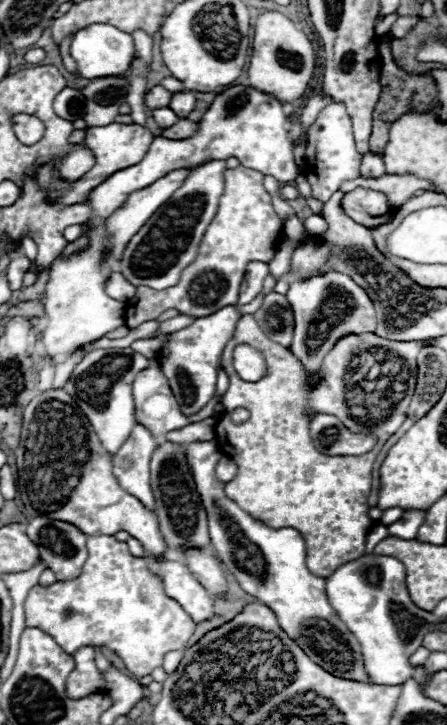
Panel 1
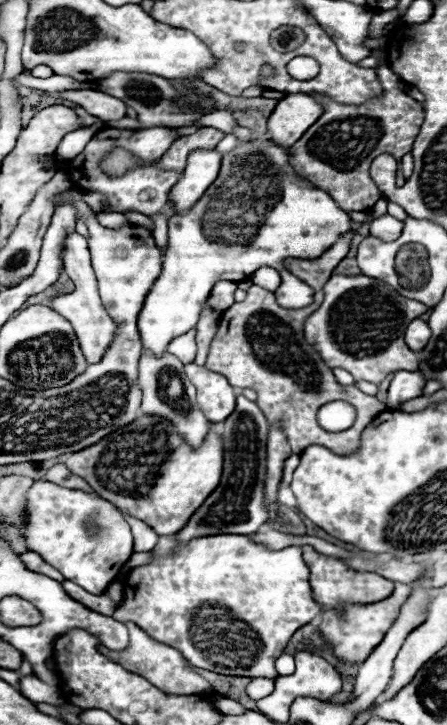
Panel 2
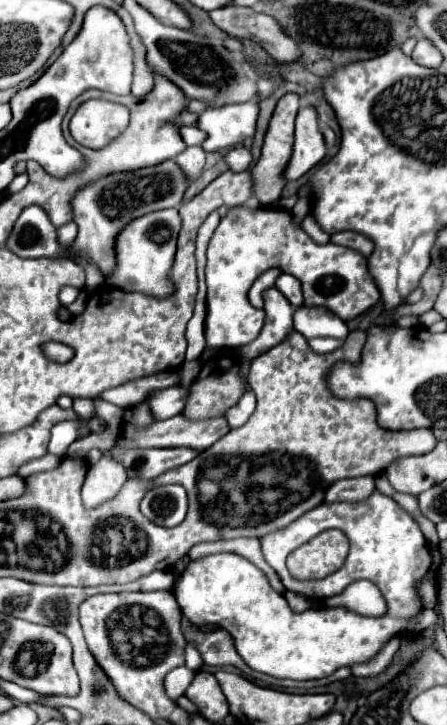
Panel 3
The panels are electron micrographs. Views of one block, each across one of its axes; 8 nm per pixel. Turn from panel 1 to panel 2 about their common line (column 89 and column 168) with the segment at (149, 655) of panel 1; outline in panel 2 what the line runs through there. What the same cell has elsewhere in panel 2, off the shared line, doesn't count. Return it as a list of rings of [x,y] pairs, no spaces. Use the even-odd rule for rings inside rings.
[[[248,534],[206,536],[174,548],[176,544],[170,536],[160,536],[152,550],[156,560],[150,566],[138,566],[130,572],[124,588],[124,602],[114,612],[114,618],[124,624],[138,624],[150,638],[180,650],[196,668],[226,676],[274,680],[278,676],[274,662],[284,652],[292,634],[322,612],[310,592],[308,566],[302,560],[302,548],[288,546],[282,550],[270,550],[264,544],[254,542]]]

